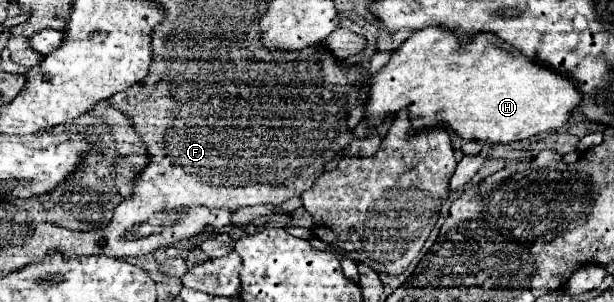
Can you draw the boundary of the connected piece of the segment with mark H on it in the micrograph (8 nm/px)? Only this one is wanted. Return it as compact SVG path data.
M442 26L414 32L402 46L396 48L382 72L372 76L370 80L366 104L370 126L378 126L388 112L396 114L398 110L408 106L414 128L420 130L442 124L446 128L452 128L462 138L476 138L480 142L508 144L514 140L530 138L538 132L562 128L572 116L574 108L578 108L578 104L582 102L576 82L564 72L554 72L550 66L538 64L528 56L522 56L522 52L506 50L504 46L506 44L498 40L498 36L488 32L476 32L466 42L460 42L456 32L450 32L450 28Z

